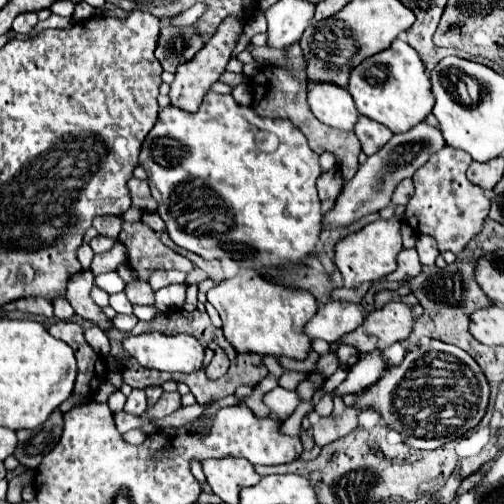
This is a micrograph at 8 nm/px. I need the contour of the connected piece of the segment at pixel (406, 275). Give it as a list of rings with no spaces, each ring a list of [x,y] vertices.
[[[403,249],[399,253],[399,259],[397,259],[399,267],[395,273],[387,275],[385,281],[405,281],[405,279],[411,279],[413,275],[419,275],[421,273],[421,263],[419,263],[419,255],[415,249]]]

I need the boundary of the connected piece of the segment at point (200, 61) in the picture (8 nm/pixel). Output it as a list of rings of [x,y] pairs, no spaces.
[[[227,17],[223,23],[219,25],[217,29],[217,35],[213,35],[205,47],[197,53],[195,59],[187,61],[187,63],[181,63],[177,67],[177,73],[175,73],[175,81],[171,83],[171,91],[169,91],[169,99],[171,99],[171,105],[177,107],[177,109],[183,109],[183,111],[191,111],[195,113],[203,101],[203,95],[209,91],[209,87],[221,77],[221,73],[225,71],[229,59],[231,59],[231,53],[235,49],[241,37],[241,31],[243,31],[245,21],[235,17]]]

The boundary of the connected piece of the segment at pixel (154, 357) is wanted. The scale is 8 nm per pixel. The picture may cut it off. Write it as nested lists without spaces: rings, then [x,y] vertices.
[[[143,333],[137,337],[127,337],[123,347],[135,357],[143,367],[164,372],[191,373],[203,367],[205,349],[203,345],[187,333],[163,335],[163,333]]]

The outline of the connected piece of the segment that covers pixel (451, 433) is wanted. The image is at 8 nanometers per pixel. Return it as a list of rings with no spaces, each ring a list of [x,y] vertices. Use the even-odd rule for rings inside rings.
[[[431,341],[429,345],[423,345],[417,349],[417,353],[407,353],[403,363],[395,367],[393,371],[383,373],[383,377],[363,393],[359,393],[357,409],[365,407],[377,407],[385,419],[385,423],[403,433],[407,437],[409,447],[415,449],[437,449],[457,437],[463,437],[467,431],[477,427],[477,423],[483,419],[487,405],[489,405],[489,383],[477,361],[465,353],[463,349],[455,345],[445,345],[441,341]]]

